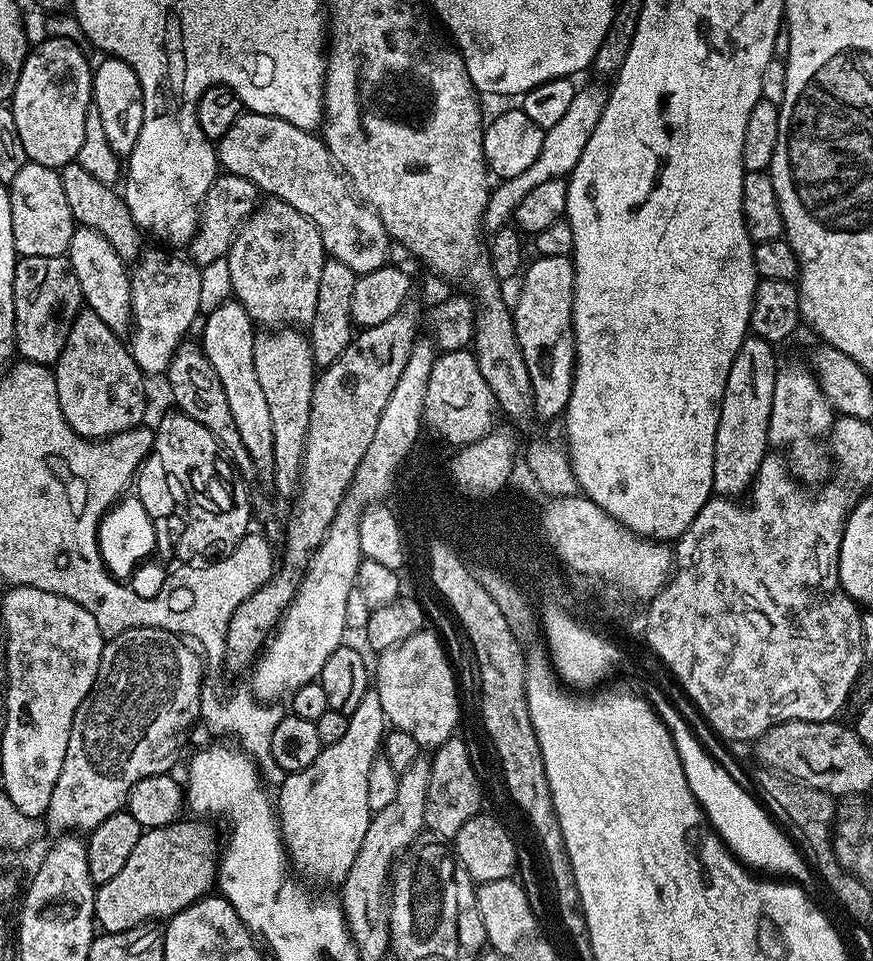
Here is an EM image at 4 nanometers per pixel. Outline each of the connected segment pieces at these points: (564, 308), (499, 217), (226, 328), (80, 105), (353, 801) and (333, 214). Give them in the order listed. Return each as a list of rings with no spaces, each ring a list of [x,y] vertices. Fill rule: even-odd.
[[[540,256],[529,268],[527,265],[523,269],[519,284],[520,297],[516,304],[514,300],[516,337],[526,362],[526,370],[530,370],[536,409],[545,418],[556,418],[568,407],[572,393],[572,374],[576,371],[576,335],[572,325],[576,267],[569,256]]]
[[[580,90],[575,93],[566,114],[563,114],[554,126],[546,129],[542,150],[530,166],[530,170],[509,180],[500,180],[497,188],[495,185],[489,191],[486,210],[480,218],[483,231],[486,230],[485,233],[491,234],[505,227],[515,217],[516,207],[520,205],[522,198],[526,198],[526,194],[530,194],[534,186],[542,186],[542,182],[571,177],[574,166],[578,166],[578,158],[582,158],[582,150],[586,150],[586,142],[590,142],[590,134],[594,134],[594,126],[598,126],[598,118],[602,118],[605,99],[603,91],[600,93]]]
[[[229,298],[223,304],[207,313],[203,317],[204,333],[198,337],[198,343],[203,349],[204,357],[210,366],[214,368],[214,374],[218,376],[218,382],[222,384],[222,390],[226,394],[226,402],[230,402],[230,414],[234,414],[234,426],[238,426],[238,435],[242,437],[242,443],[246,450],[250,450],[250,458],[254,458],[257,466],[268,466],[272,462],[272,431],[270,430],[270,406],[266,406],[266,394],[262,394],[262,385],[258,382],[258,374],[254,374],[254,346],[257,333],[254,323],[248,316],[241,303]]]
[[[49,35],[40,45],[33,47],[24,57],[24,65],[16,88],[10,97],[10,107],[14,114],[14,126],[18,126],[18,138],[22,138],[22,150],[26,150],[29,161],[47,168],[63,169],[77,159],[84,140],[86,114],[93,104],[93,65],[88,65],[84,48],[61,36]]]
[[[376,690],[363,692],[358,706],[354,706],[354,710],[347,713],[347,718],[346,735],[339,742],[323,745],[318,758],[314,758],[314,762],[306,766],[306,770],[287,773],[280,784],[280,800],[278,796],[280,835],[284,838],[291,861],[300,863],[318,876],[329,876],[336,882],[342,882],[350,866],[354,866],[354,858],[362,846],[362,838],[366,838],[368,822],[372,816],[366,802],[366,786],[370,779],[370,766],[374,766],[374,762],[381,755],[386,735],[380,693]]]
[[[251,110],[241,111],[240,117],[224,134],[218,137],[215,145],[218,164],[225,173],[241,175],[257,185],[261,193],[269,192],[269,197],[294,206],[306,218],[316,223],[324,243],[324,251],[329,257],[345,263],[357,274],[376,271],[385,267],[388,261],[390,237],[382,218],[368,205],[362,202],[352,181],[344,175],[343,168],[330,154],[328,145],[319,135],[307,128],[299,128],[282,118],[258,114]]]

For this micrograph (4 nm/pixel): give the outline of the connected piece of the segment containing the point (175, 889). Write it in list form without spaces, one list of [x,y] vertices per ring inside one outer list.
[[[173,822],[165,828],[150,828],[141,831],[138,838],[138,846],[126,858],[126,866],[110,878],[110,882],[99,885],[96,888],[96,901],[93,904],[95,912],[94,920],[101,933],[121,932],[130,930],[141,922],[160,922],[181,912],[183,908],[199,900],[201,896],[209,891],[208,888],[214,884],[214,864],[208,861],[208,848],[204,845],[202,837],[196,833],[192,824],[180,824]]]

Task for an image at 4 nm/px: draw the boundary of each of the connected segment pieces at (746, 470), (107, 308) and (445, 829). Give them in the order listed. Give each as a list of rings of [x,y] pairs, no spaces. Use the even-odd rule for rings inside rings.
[[[749,334],[745,336],[734,358],[734,366],[730,366],[730,378],[726,378],[726,394],[722,398],[714,446],[712,486],[721,497],[734,498],[743,493],[756,479],[760,465],[766,459],[770,406],[774,402],[774,382],[778,367],[776,351],[768,341]]]
[[[83,226],[73,231],[66,255],[80,283],[83,303],[96,312],[98,318],[106,322],[106,326],[119,329],[120,323],[129,319],[131,307],[128,286],[130,272],[126,267],[126,260],[115,252],[114,246],[102,233],[97,232],[95,228]]]
[[[453,734],[431,753],[428,797],[424,806],[424,827],[440,842],[455,841],[458,830],[481,811],[480,780],[472,765],[472,752],[460,734]]]

